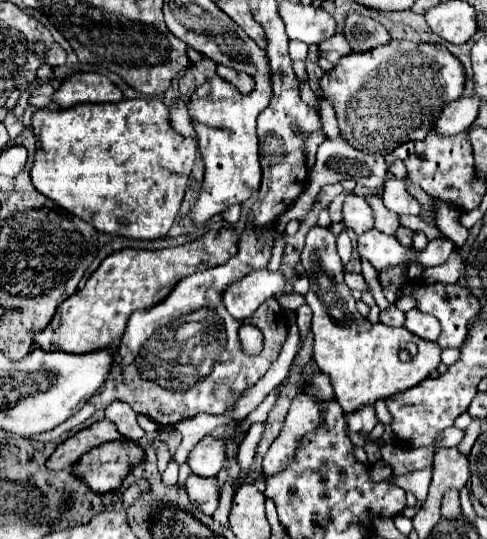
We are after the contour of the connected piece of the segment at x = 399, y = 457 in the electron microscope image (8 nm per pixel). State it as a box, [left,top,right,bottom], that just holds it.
[381,444,433,474]

